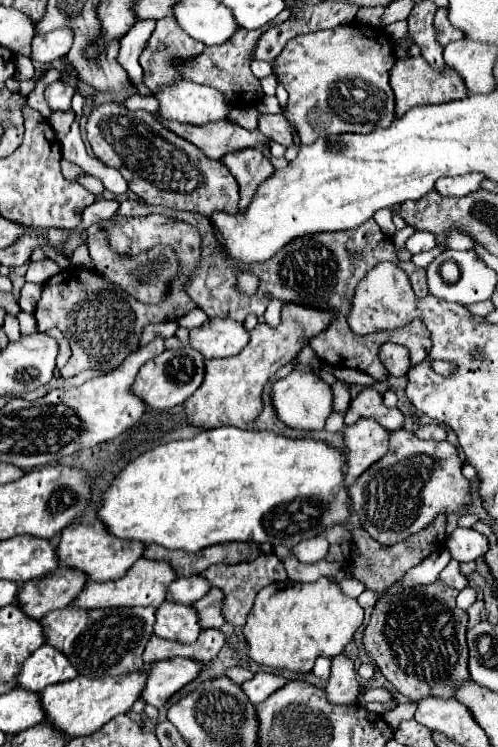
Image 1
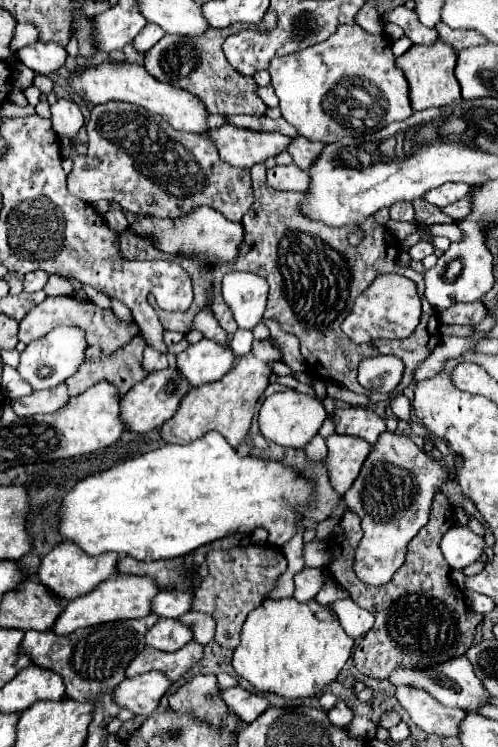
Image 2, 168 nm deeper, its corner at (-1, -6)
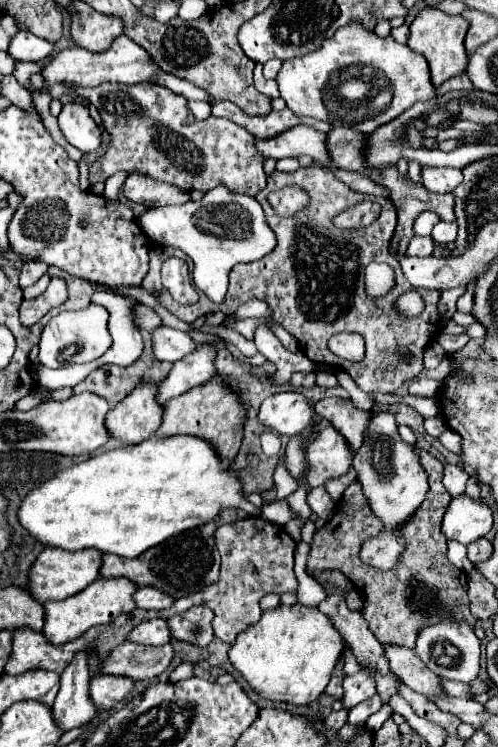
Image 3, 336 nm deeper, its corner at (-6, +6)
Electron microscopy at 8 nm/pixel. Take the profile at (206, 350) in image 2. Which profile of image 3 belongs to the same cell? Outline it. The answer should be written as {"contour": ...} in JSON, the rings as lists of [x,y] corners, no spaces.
{"contour":[[[209,344],[199,346],[193,354],[177,360],[167,378],[163,378],[157,386],[157,402],[165,404],[167,400],[185,394],[187,390],[209,382],[217,374],[213,360],[215,350]]]}

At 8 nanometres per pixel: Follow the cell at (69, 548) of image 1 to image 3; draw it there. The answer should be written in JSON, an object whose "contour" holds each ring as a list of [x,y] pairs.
{"contour":[[[45,548],[33,562],[33,568],[29,568],[27,592],[31,592],[31,596],[41,604],[49,600],[63,600],[87,588],[99,576],[99,568],[101,568],[101,554],[91,548],[79,550],[79,552],[63,552],[59,548]]]}

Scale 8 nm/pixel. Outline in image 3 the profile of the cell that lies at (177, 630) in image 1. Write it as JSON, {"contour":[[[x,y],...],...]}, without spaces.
{"contour":[[[153,618],[153,620],[147,620],[139,626],[135,626],[129,632],[127,642],[141,644],[141,646],[163,646],[169,642],[169,638],[171,636],[169,636],[167,622],[163,618]]]}

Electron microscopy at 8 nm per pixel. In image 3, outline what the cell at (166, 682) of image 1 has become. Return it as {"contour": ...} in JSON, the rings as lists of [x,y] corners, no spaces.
{"contour":[[[93,676],[89,684],[89,696],[95,704],[95,708],[111,710],[113,704],[127,698],[127,694],[133,688],[133,680],[127,680],[123,676]]]}

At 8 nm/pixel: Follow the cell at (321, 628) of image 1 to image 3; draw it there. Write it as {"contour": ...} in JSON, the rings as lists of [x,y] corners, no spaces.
{"contour":[[[295,604],[295,606],[279,606],[277,610],[263,612],[257,624],[253,624],[249,630],[237,636],[235,644],[229,648],[229,660],[261,698],[271,702],[285,702],[293,706],[307,706],[323,694],[325,686],[331,680],[335,664],[341,658],[341,652],[343,652],[343,638],[333,628],[331,620],[325,614],[321,614],[317,608]]]}

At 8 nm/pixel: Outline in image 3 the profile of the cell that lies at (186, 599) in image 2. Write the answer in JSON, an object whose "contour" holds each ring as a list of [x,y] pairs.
{"contour":[[[137,588],[133,600],[141,610],[163,610],[173,604],[173,598],[157,588]]]}

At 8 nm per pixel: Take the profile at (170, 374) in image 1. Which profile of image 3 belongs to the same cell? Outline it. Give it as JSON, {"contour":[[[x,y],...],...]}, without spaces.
{"contour":[[[141,384],[105,416],[105,428],[109,436],[123,444],[139,444],[147,440],[161,424],[163,408],[155,400],[157,386]]]}

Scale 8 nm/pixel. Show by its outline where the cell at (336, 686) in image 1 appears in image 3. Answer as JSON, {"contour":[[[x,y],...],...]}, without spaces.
{"contour":[[[345,710],[331,712],[329,716],[323,718],[323,726],[325,726],[327,730],[339,730],[345,722],[347,722],[347,712],[345,712]]]}

